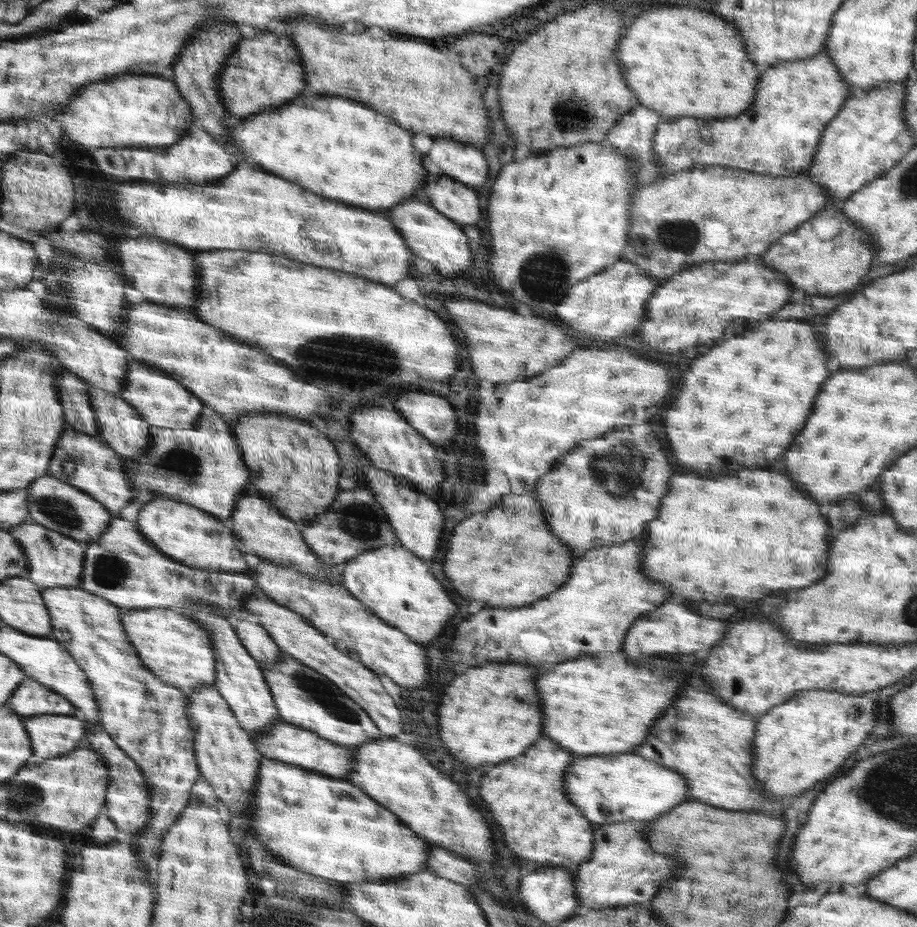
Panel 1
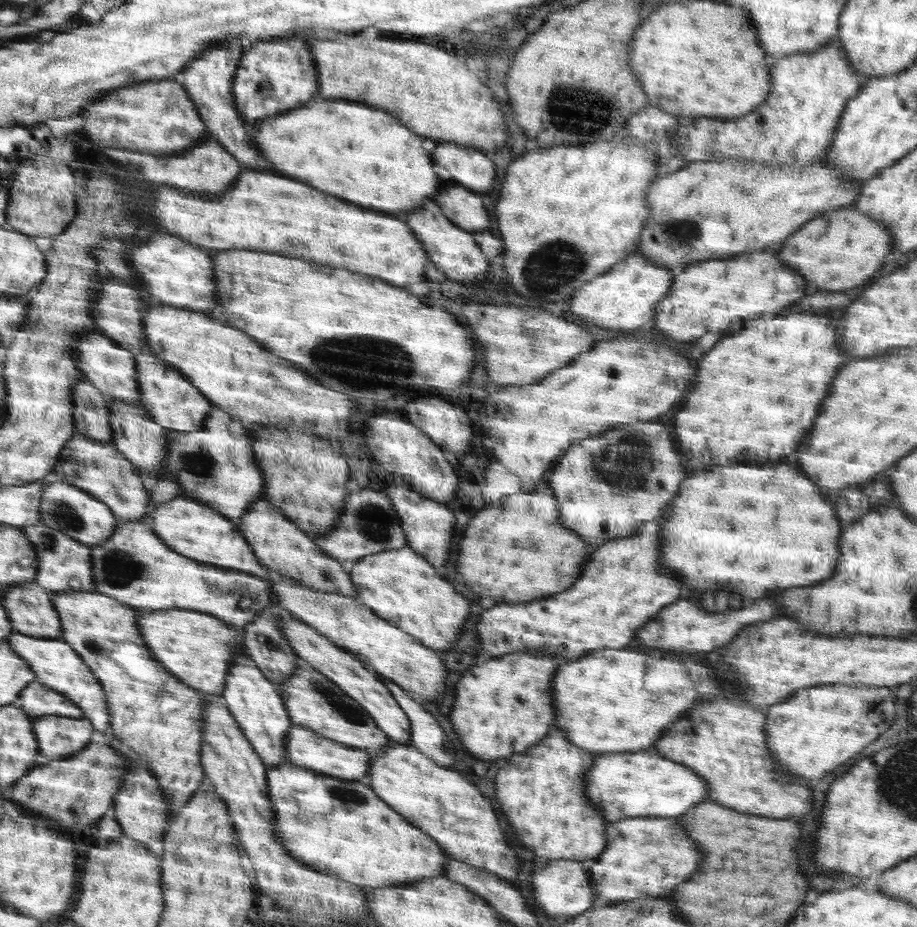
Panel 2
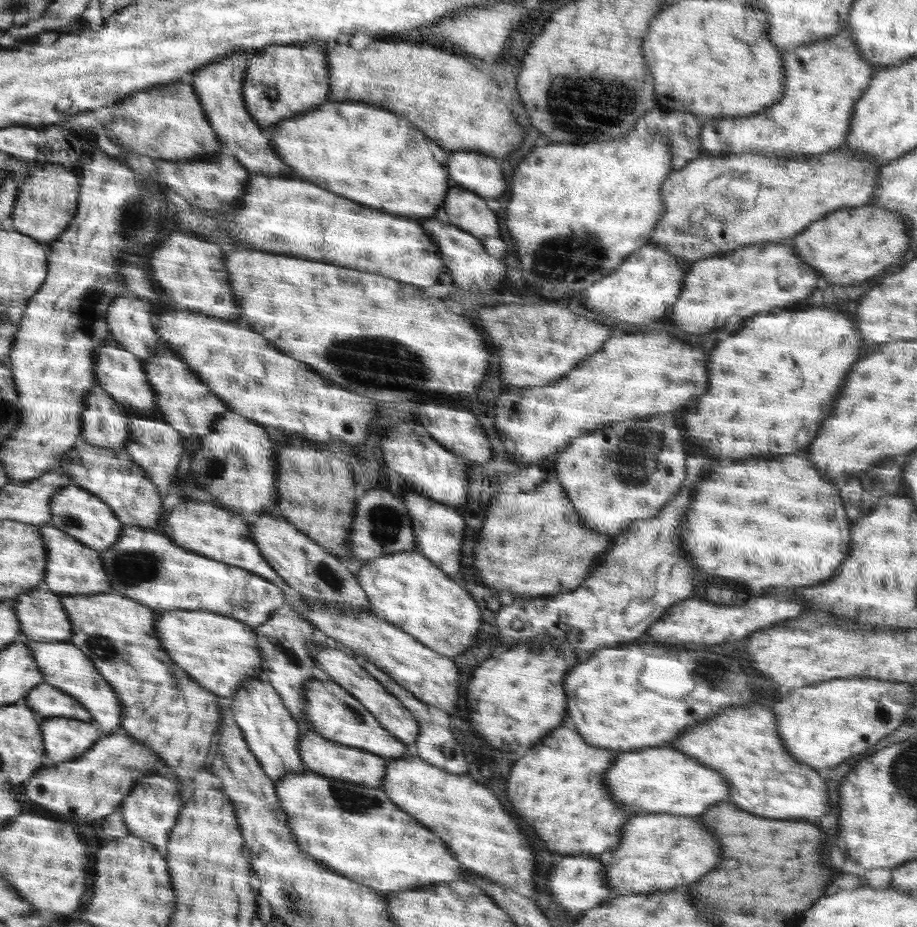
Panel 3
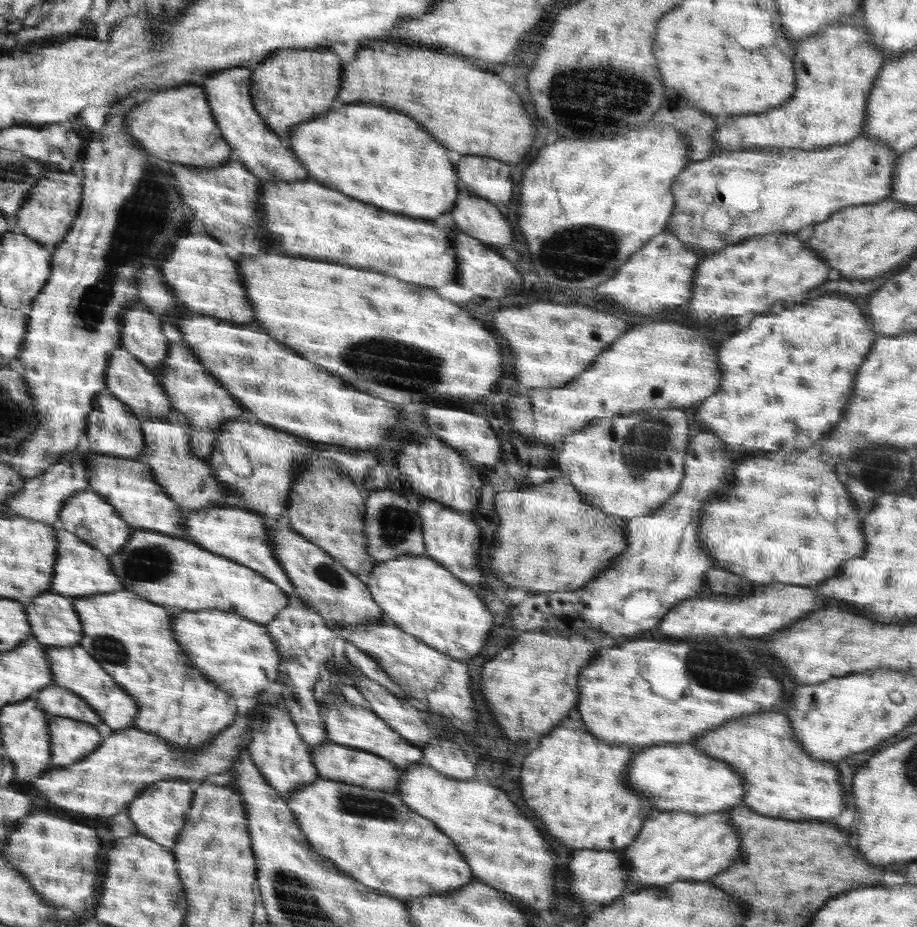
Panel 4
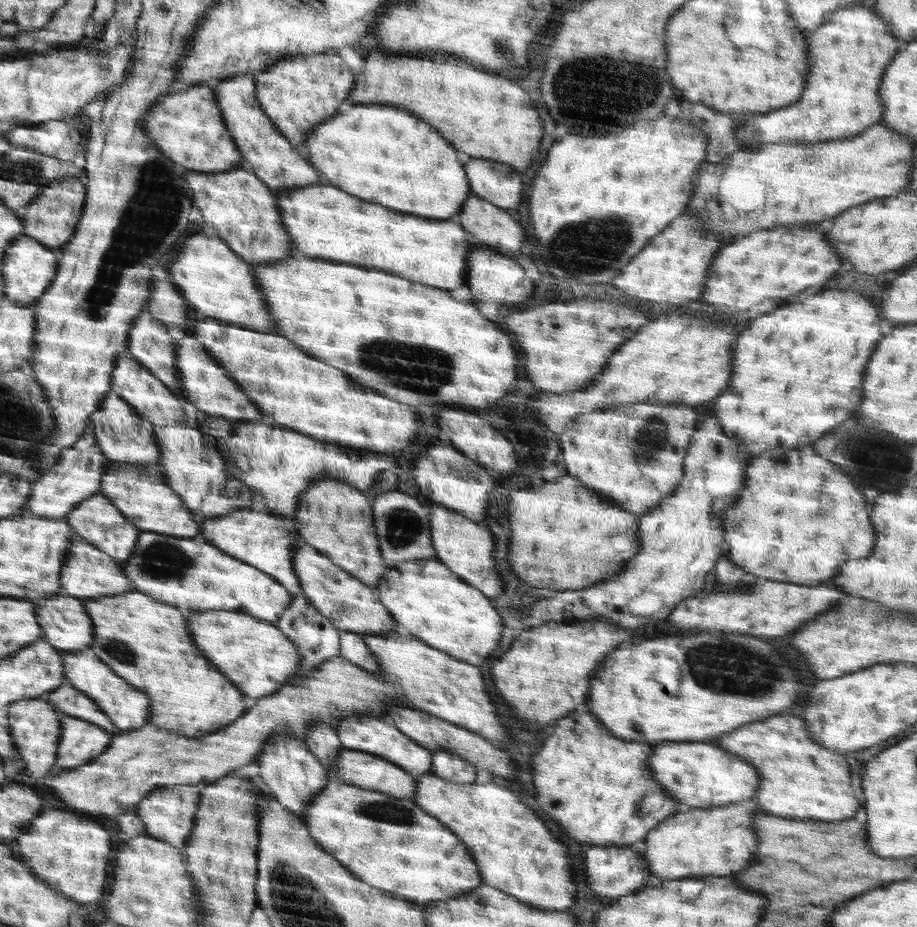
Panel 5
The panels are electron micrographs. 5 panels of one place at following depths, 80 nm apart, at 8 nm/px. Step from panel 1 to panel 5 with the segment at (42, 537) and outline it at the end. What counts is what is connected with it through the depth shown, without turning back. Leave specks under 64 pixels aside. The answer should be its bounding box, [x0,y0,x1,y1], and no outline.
[61,535,134,599]

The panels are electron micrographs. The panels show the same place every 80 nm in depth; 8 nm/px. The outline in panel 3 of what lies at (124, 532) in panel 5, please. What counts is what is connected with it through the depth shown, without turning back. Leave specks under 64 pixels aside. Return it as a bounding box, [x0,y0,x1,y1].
[49,484,125,552]

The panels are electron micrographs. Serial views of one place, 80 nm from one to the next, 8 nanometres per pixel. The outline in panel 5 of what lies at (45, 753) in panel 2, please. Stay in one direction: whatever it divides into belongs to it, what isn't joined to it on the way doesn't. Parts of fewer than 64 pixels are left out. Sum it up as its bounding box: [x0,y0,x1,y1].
[50,716,110,774]

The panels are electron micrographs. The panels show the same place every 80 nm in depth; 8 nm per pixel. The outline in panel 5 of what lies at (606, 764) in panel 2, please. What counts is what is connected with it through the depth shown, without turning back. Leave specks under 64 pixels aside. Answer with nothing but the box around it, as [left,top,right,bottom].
[647,741,757,808]

